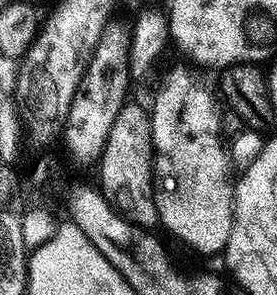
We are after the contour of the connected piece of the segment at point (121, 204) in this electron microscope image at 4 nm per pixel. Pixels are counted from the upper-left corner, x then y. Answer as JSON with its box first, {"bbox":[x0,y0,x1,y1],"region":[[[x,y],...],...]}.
{"bbox":[100,101,159,228],"region":[[[127,101],[116,116],[116,124],[108,132],[106,147],[100,159],[102,166],[102,194],[113,207],[135,227],[154,228],[159,225],[156,183],[154,180],[154,145],[152,124],[147,107]]]}

